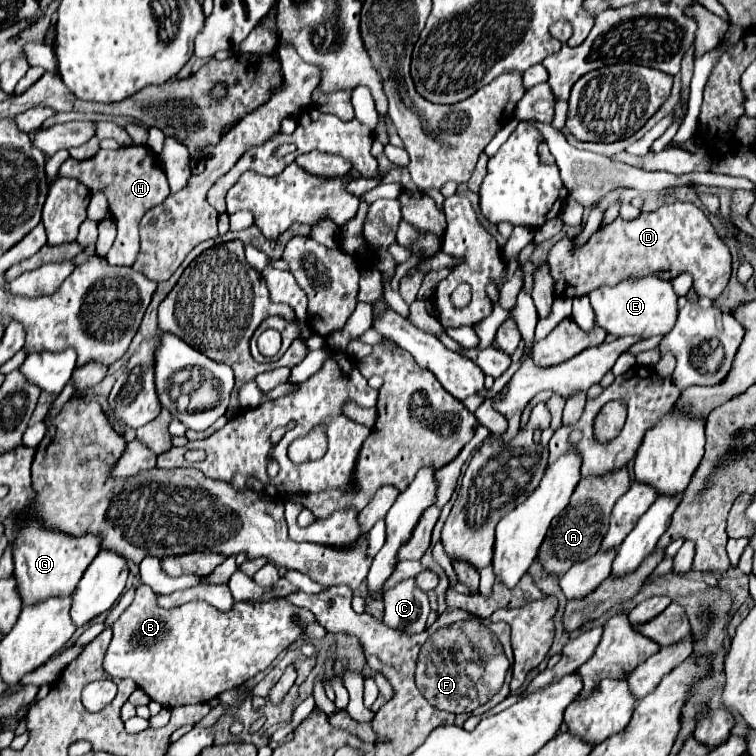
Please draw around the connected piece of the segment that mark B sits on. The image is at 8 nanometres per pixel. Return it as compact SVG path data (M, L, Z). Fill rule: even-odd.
M140 585L132 605L114 623L114 637L104 657L104 669L112 677L128 677L138 689L142 689L152 701L162 707L178 707L188 703L208 703L220 693L242 685L260 671L264 671L282 651L286 651L298 639L306 639L304 627L316 623L314 613L290 605L285 599L269 602L241 601L232 611L216 611L208 603L192 601L176 609L162 609L154 599L154 591L148 585Z

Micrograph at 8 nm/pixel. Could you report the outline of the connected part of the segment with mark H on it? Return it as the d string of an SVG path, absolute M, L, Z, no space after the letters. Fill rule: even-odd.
M136 145L120 147L114 151L100 149L94 157L84 159L84 161L78 161L72 157L66 159L60 165L56 177L74 177L82 181L92 193L106 195L108 205L110 205L110 215L116 221L116 229L118 229L116 241L112 249L108 251L106 259L110 261L110 265L134 265L138 257L138 249L140 249L138 221L144 217L148 209L160 205L170 193L166 173L160 167L154 151L148 147L136 147Z

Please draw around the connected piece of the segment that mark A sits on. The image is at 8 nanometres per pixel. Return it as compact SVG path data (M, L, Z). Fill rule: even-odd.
M626 467L608 473L604 477L590 477L590 479L580 479L578 487L572 493L570 505L564 509L564 513L556 519L556 523L548 529L544 543L540 545L538 559L544 567L546 573L560 577L564 575L572 565L586 561L600 549L600 541L606 535L608 529L608 519L614 503L630 489L630 477L626 475Z

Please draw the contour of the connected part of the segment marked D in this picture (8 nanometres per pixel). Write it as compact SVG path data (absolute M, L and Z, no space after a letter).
M670 203L654 213L642 213L634 221L614 219L610 225L598 229L586 245L570 251L572 241L564 237L550 253L550 273L556 281L556 297L582 297L602 285L618 285L624 279L640 279L656 275L674 279L682 271L694 277L696 295L718 299L730 281L730 251L716 235L706 215L692 203Z

